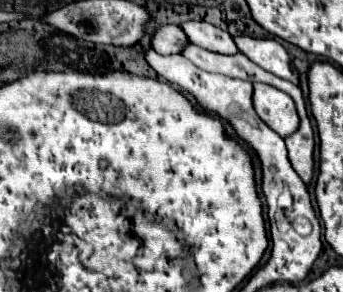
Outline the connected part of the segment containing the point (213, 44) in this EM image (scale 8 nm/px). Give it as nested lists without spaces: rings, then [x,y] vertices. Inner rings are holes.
[[[187,21],[181,27],[189,35],[189,41],[193,45],[199,45],[203,49],[209,49],[213,53],[223,53],[223,55],[239,53],[237,45],[235,45],[235,39],[227,31],[223,31],[215,25],[209,25],[209,23],[203,23],[203,21],[201,23]]]

